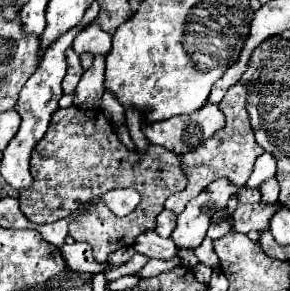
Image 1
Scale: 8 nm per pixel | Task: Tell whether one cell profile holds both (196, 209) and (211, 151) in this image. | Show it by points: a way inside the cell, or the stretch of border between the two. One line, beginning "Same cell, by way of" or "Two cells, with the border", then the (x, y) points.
Two cells, with the border (178, 216), (185, 210), (187, 203), (197, 197), (213, 181), (227, 178), (232, 183)

